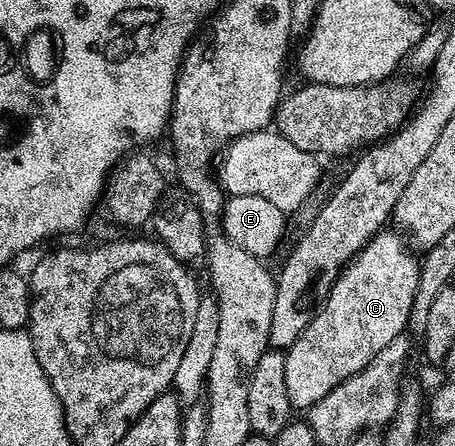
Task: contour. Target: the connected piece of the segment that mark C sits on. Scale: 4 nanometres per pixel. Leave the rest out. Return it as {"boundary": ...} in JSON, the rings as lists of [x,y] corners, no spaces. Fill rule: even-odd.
{"boundary":[[[385,229],[379,235],[375,235],[355,255],[351,263],[344,266],[344,270],[334,281],[323,307],[317,311],[310,325],[306,325],[302,337],[298,337],[298,341],[294,341],[294,345],[287,348],[284,356],[286,393],[293,408],[307,409],[322,401],[322,397],[326,397],[326,393],[330,393],[334,385],[342,385],[346,377],[354,377],[354,373],[370,365],[370,361],[374,361],[374,357],[378,357],[378,353],[382,353],[382,349],[386,349],[386,345],[390,345],[394,337],[405,334],[408,317],[414,305],[414,293],[418,289],[421,260],[417,256],[412,256],[409,244],[395,230],[391,230]]]}

